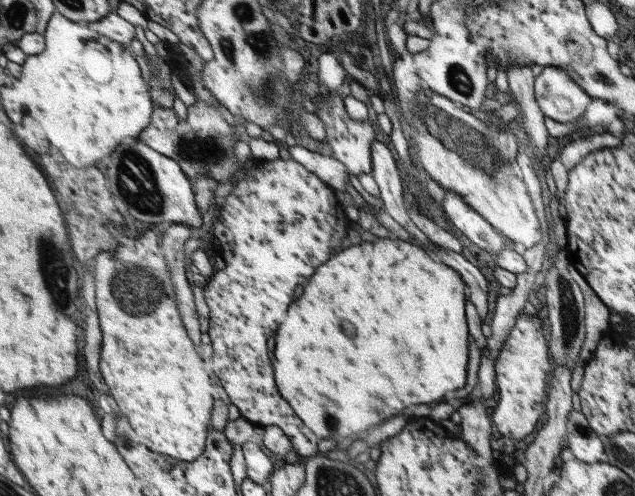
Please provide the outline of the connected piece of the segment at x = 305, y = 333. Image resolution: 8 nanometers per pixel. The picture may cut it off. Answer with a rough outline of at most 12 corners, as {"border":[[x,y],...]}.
{"border":[[420,245],[318,267],[280,395],[341,446],[468,381],[464,282]]}

